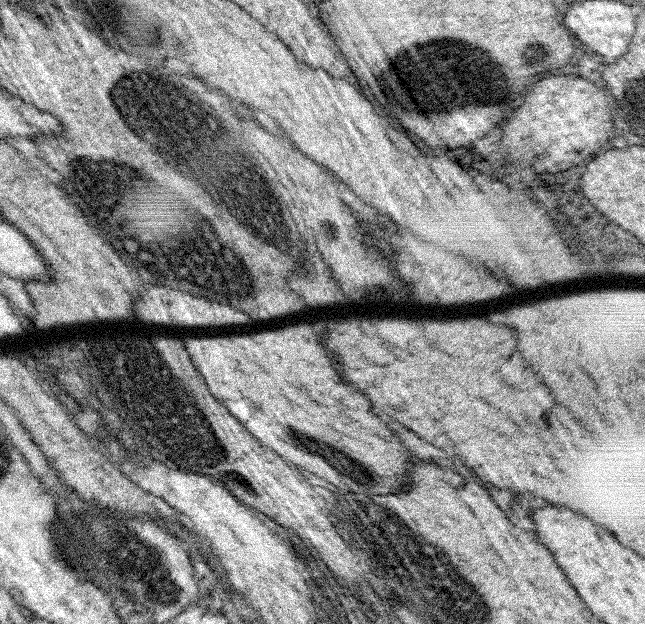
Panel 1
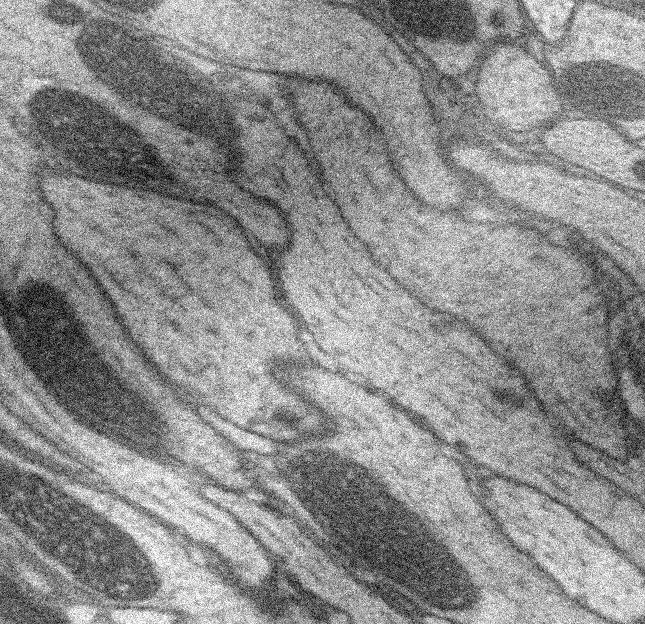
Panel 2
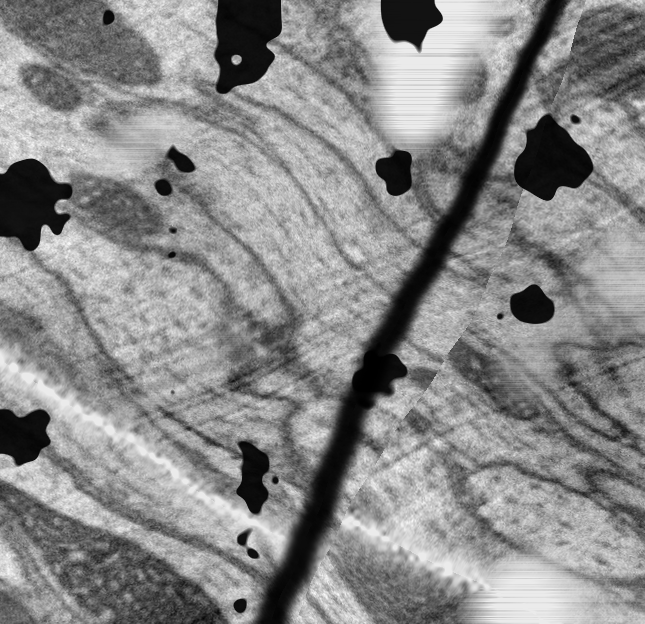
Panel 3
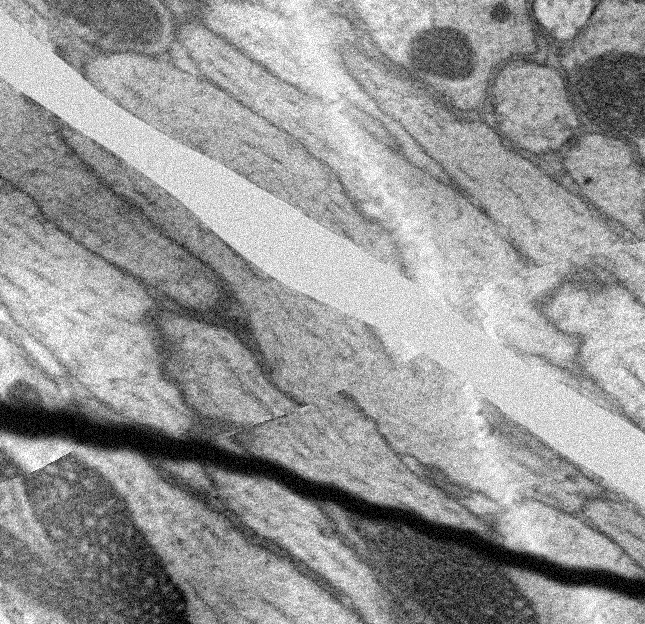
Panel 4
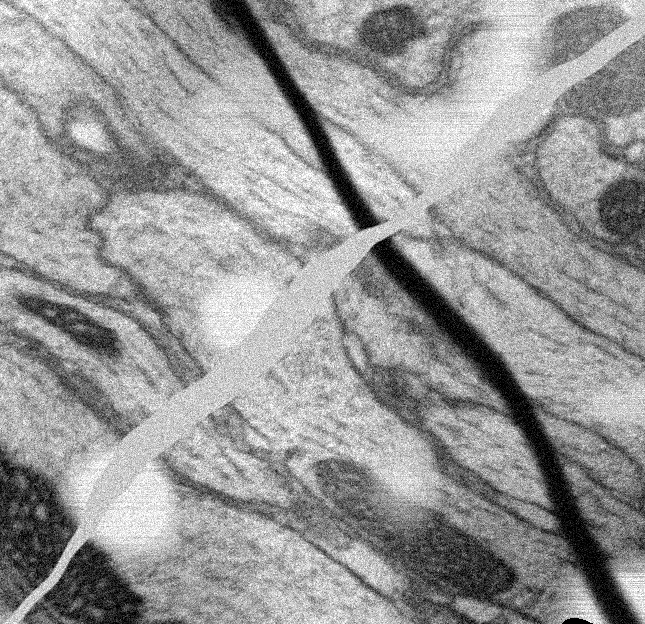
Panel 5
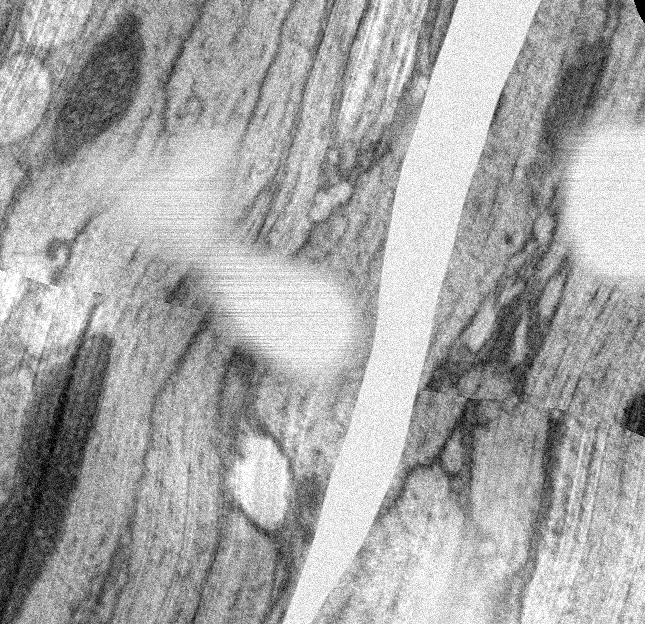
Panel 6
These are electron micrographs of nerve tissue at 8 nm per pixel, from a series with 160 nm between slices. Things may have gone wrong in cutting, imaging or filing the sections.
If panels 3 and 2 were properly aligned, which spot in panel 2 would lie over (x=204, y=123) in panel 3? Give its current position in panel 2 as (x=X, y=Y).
(x=192, y=63)

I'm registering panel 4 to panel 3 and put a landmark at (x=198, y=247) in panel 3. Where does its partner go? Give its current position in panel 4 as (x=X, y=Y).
(x=160, y=274)

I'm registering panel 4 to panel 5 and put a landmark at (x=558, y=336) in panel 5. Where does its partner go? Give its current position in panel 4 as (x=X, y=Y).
(x=616, y=313)

